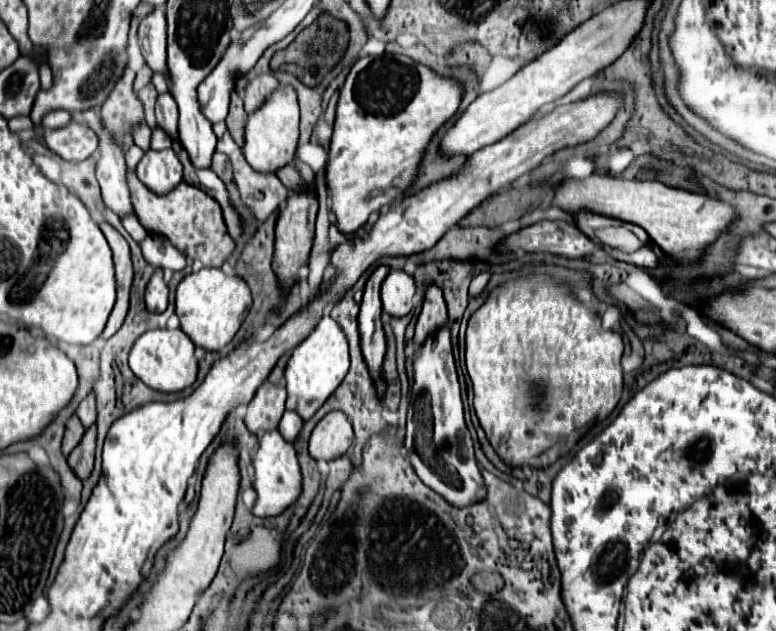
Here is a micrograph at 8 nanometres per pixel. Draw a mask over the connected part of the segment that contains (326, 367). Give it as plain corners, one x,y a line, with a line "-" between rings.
324,314
322,320
318,320
316,328
302,340
286,366
286,390
288,390
288,400
286,408
300,412
302,420
308,420
314,416
314,412
328,400
328,396
340,386
344,380
346,372
350,366
350,356
348,356
348,340
346,334
338,324
334,324
334,318

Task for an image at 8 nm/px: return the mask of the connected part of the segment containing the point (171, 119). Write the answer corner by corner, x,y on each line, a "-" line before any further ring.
170,92
158,94
156,120
158,120
160,128
164,128
172,138
176,136
176,130
178,130
178,108
176,108
176,102
170,96

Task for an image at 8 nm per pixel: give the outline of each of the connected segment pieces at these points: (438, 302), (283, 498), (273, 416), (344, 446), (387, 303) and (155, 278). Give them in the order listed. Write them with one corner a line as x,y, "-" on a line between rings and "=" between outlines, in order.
426,284
422,312
420,312
418,322
416,322
418,344
422,344
424,338
432,330
438,330
446,322
448,322
448,316
446,316
446,304
444,304
444,298
442,298
442,290
436,284
=
266,430
262,434
262,438
258,442
258,450
252,458
252,466
254,466
254,490
258,494
258,498
252,506
254,516
262,516
262,518
276,516
300,496
302,474
300,474
300,466
296,460
296,450
294,450
292,442
282,438
282,434
278,430
=
262,384
248,404
248,412
244,416
246,428
254,434
262,434
266,428
276,428
284,412
284,400
284,388
=
344,412
326,414
310,434
308,452
314,460
332,460
342,456
354,442
352,424
=
392,268
380,288
384,312
390,316
406,316
412,310
414,290
414,278
404,270
=
156,268
146,284
146,292
144,292
144,300
146,300
146,308
150,312
164,312
168,306
168,288
162,280
162,270

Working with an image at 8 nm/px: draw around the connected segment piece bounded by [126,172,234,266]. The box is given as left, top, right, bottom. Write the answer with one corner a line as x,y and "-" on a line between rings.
136,172
126,174
126,184
132,194
132,206
140,220
140,224
148,232
158,232
166,236
176,248
180,248
188,260
198,258
204,266
222,266
222,262
234,250
232,238
226,234
226,224
222,220
222,210
218,202
206,196
200,188
192,184
180,182
168,194
154,194
150,192
136,176

